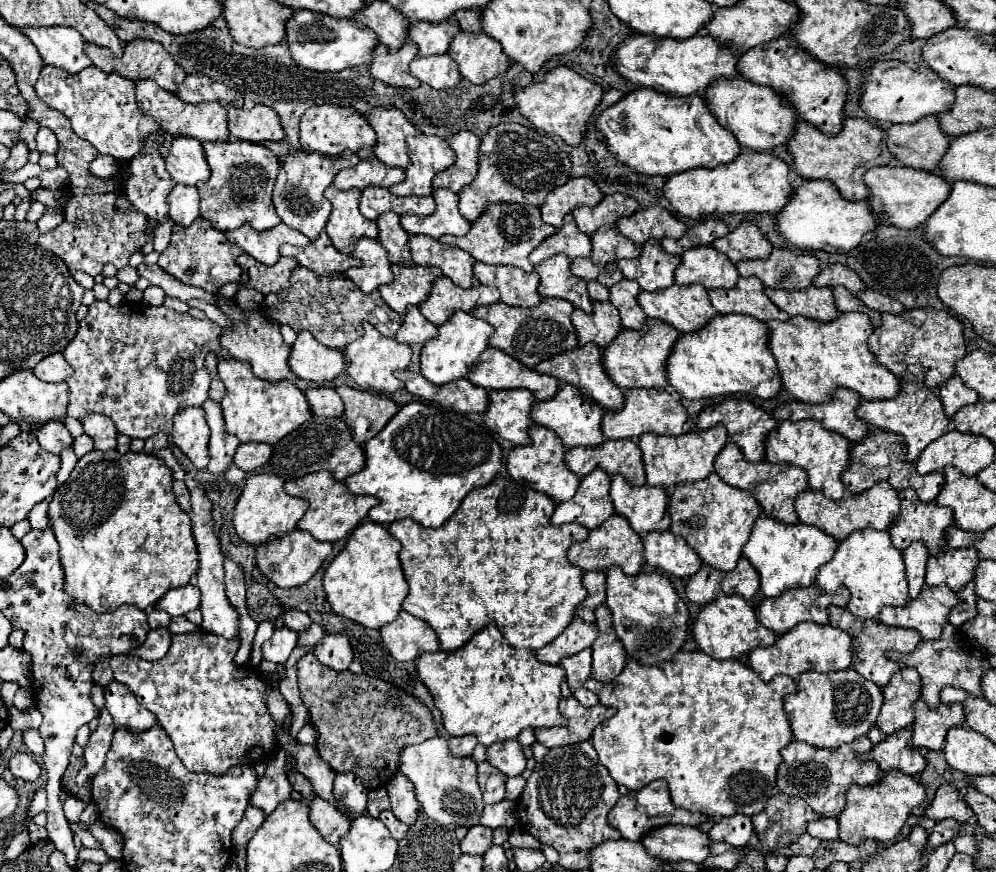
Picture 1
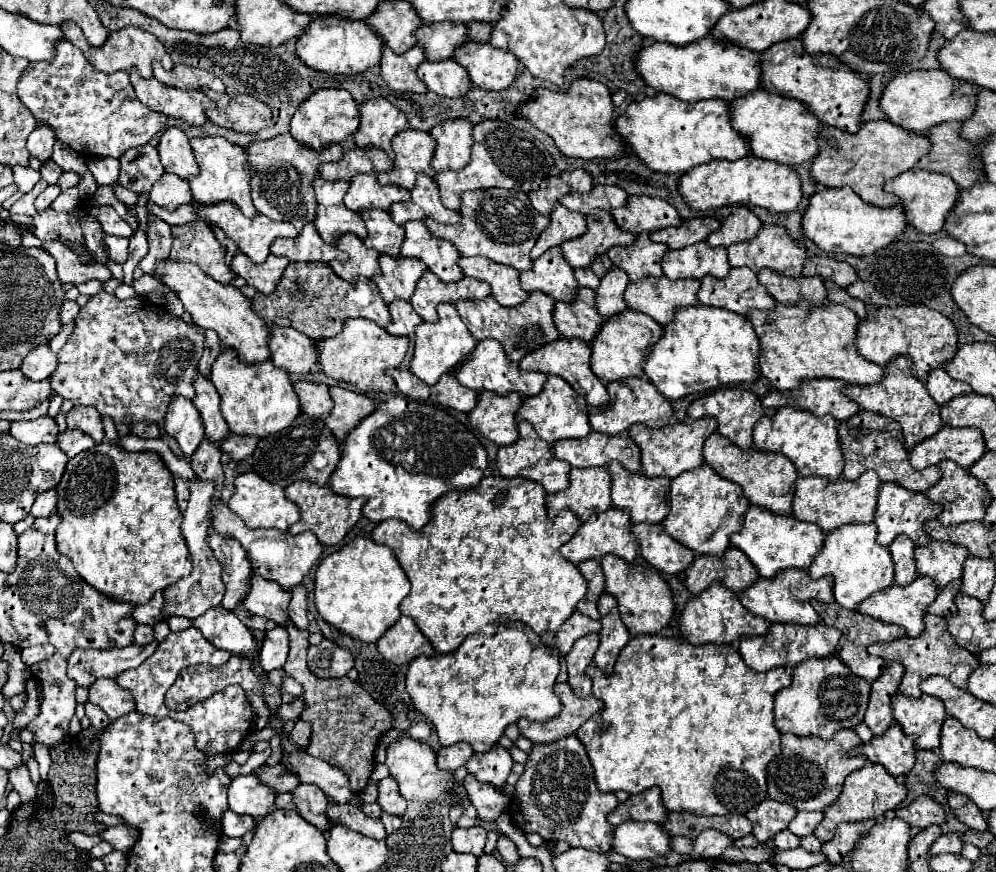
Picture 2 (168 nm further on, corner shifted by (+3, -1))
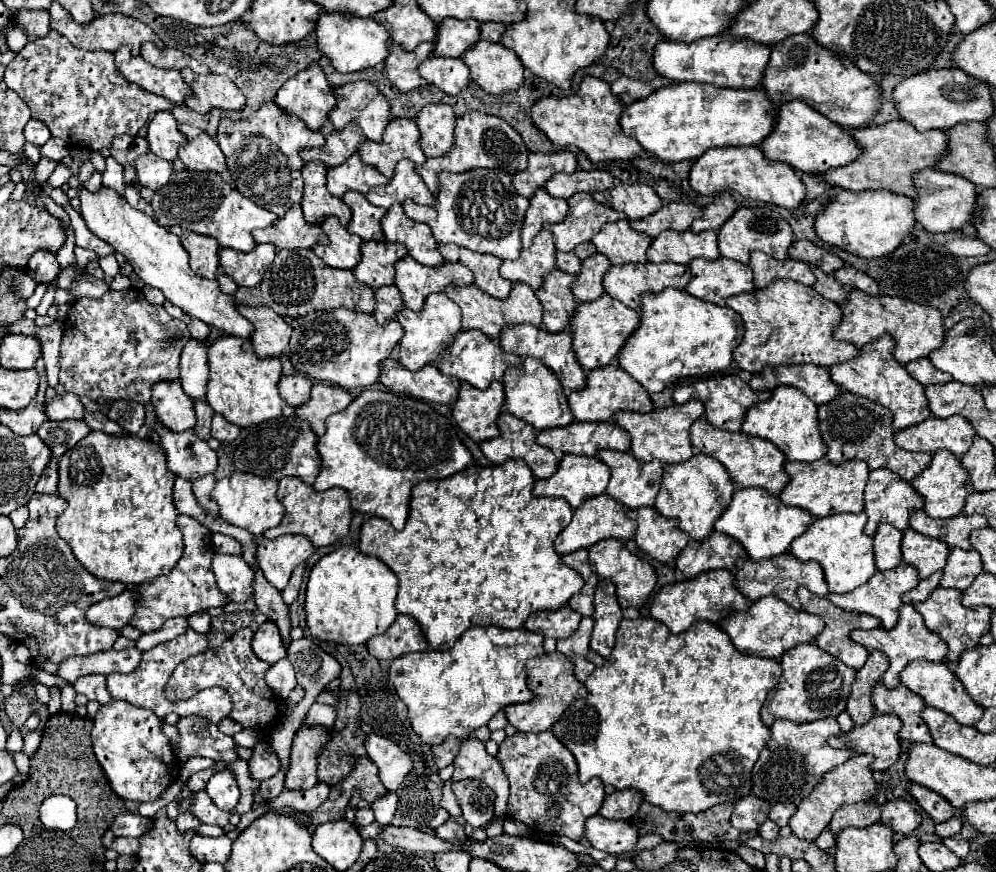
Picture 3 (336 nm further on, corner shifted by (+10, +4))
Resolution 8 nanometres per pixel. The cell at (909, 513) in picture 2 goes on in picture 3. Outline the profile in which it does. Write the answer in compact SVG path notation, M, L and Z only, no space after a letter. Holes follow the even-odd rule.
M890 469L870 471L868 485L864 489L864 513L868 515L864 533L872 537L878 523L882 521L898 527L900 531L906 531L910 511L922 507L922 497L896 473L892 473Z

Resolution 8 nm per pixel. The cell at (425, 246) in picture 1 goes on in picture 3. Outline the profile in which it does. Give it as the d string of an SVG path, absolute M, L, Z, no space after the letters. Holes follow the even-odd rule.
M392 205L382 217L382 231L386 241L400 241L406 245L408 255L426 267L436 267L444 263L444 257L436 249L436 239L428 225L418 223L404 215L402 205Z

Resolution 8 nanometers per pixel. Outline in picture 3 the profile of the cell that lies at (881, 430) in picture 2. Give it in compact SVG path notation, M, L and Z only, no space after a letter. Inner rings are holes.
M842 391L836 399L818 407L818 429L828 449L826 457L836 465L850 459L862 459L868 463L870 469L886 467L900 475L900 479L912 481L912 477L922 473L932 459L930 453L910 453L906 449L900 449L894 443L892 413L880 403L848 391Z

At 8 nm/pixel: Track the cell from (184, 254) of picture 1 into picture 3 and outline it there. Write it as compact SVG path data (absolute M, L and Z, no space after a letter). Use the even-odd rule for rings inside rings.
M172 227L172 233L176 233L182 241L182 247L190 255L190 267L196 275L204 279L216 279L218 271L218 241L212 237L204 237L180 227Z

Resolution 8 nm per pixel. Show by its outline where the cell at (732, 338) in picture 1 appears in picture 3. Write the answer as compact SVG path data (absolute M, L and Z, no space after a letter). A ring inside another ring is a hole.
M664 289L660 293L644 293L640 309L638 329L624 341L624 349L618 353L620 367L632 375L648 393L658 393L666 385L676 383L680 377L704 377L726 369L732 363L732 353L742 339L742 321L730 307L718 307L714 303L692 297L682 289Z

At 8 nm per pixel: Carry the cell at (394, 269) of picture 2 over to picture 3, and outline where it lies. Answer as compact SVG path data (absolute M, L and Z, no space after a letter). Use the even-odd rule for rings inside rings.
M364 241L362 261L354 267L354 277L372 289L394 283L394 263L406 257L406 247L402 243L388 241Z

